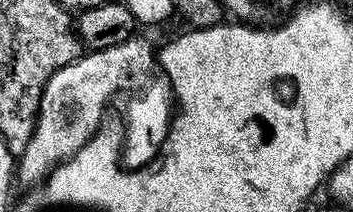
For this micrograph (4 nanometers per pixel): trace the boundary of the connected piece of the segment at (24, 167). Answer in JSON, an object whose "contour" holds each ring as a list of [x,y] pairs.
{"contour":[[[135,34],[130,37],[128,42],[124,42],[120,46],[112,46],[108,50],[87,51],[77,60],[73,60],[71,64],[63,64],[61,68],[57,68],[44,86],[44,94],[40,98],[40,106],[38,107],[38,121],[34,127],[32,138],[28,142],[28,146],[24,146],[24,150],[17,157],[17,183],[30,184],[26,186],[41,185],[42,181],[50,175],[52,169],[58,167],[69,156],[74,156],[76,150],[80,150],[94,136],[95,130],[98,129],[107,115],[106,103],[117,92],[130,92],[133,88],[138,89],[135,90],[134,97],[126,104],[124,147],[120,160],[130,170],[145,168],[162,149],[162,144],[170,132],[172,113],[176,108],[175,101],[172,99],[170,81],[161,75],[158,75],[159,77],[153,76],[154,68],[156,72],[155,45],[150,45],[141,34]]]}

